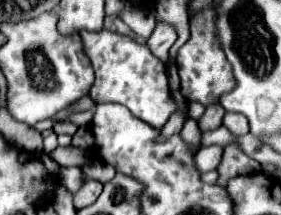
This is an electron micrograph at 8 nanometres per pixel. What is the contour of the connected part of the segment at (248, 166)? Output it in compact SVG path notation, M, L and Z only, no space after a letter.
M228 143L224 147L224 157L218 165L218 173L220 173L218 185L224 187L228 179L232 179L240 173L244 175L244 173L254 173L254 171L260 171L260 163L256 163L254 159L244 155L238 143Z

